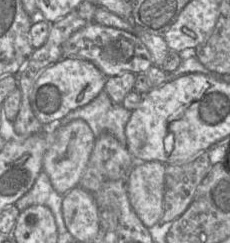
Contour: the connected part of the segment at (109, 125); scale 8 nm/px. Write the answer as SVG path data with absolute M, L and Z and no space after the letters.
M103 90L89 104L68 113L59 121L59 126L81 119L89 125L95 139L103 133L109 133L126 147L125 127L131 112L122 104L114 103Z

